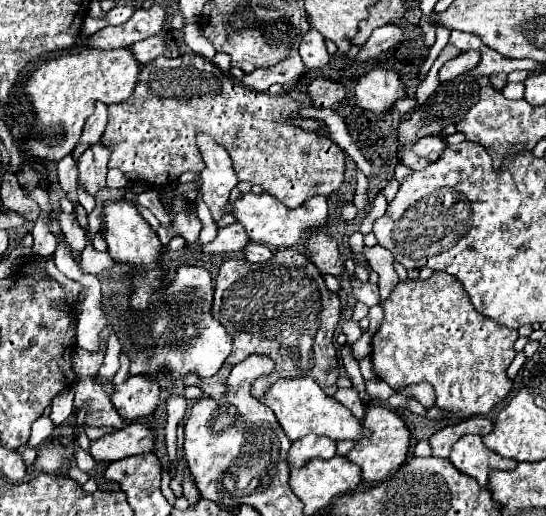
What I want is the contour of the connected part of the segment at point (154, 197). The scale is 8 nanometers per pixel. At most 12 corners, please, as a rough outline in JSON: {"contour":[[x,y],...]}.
{"contour":[[146,189],[138,193],[142,203],[160,219],[164,227],[172,225],[172,215],[160,205],[160,193]]}

